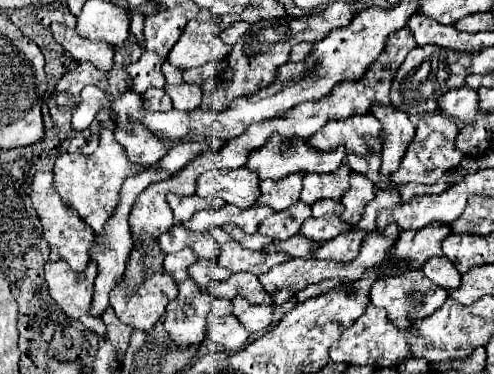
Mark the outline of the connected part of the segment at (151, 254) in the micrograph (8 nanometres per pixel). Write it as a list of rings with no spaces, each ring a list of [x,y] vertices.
[[[146,238],[142,244],[144,244],[144,248],[148,250],[148,252],[146,252],[146,258],[144,258],[144,264],[146,264],[146,280],[144,280],[144,284],[142,284],[140,288],[136,288],[130,296],[126,296],[126,294],[122,294],[122,280],[120,280],[118,286],[110,292],[110,306],[114,308],[114,312],[118,314],[118,318],[120,318],[124,324],[128,324],[128,326],[132,326],[132,328],[138,328],[138,330],[142,330],[142,332],[146,332],[146,334],[150,334],[150,332],[154,332],[154,326],[158,324],[158,320],[164,316],[166,304],[168,304],[174,296],[178,296],[178,286],[176,286],[176,282],[174,282],[170,276],[162,274],[164,254],[160,252],[158,242],[152,240],[152,238]]]

